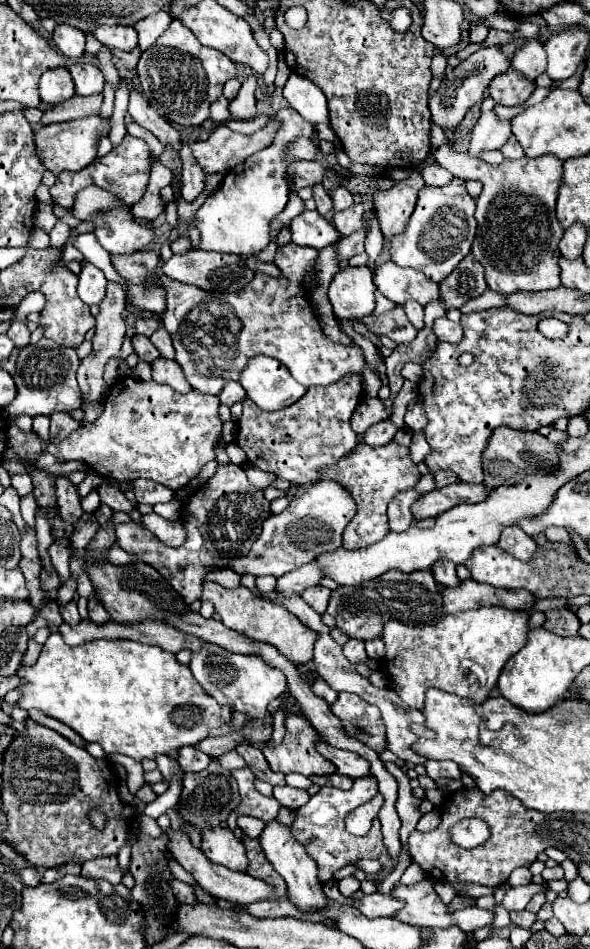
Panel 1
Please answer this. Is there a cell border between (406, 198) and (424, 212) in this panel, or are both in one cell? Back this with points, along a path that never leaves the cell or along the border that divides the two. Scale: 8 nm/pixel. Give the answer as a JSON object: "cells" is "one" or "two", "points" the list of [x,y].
{"cells":"two","points":[[387,244],[405,232],[409,219],[415,210],[419,191],[426,185]]}

